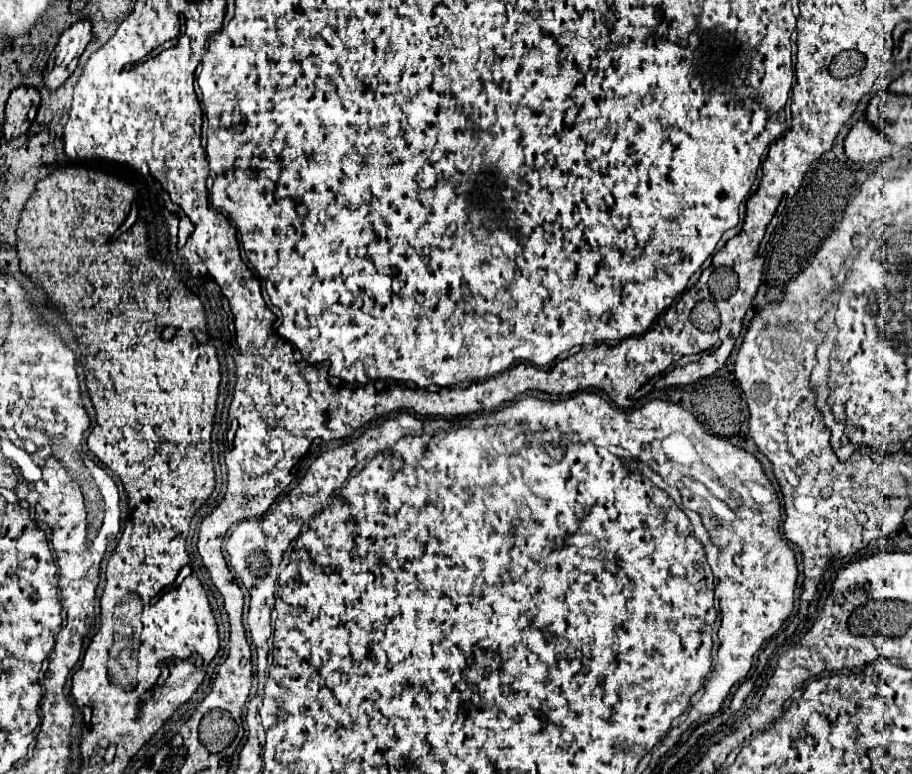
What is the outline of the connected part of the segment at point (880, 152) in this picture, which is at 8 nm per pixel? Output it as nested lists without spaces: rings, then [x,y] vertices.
[[[857,122],[845,138],[845,154],[857,164],[877,164],[891,156],[891,142],[869,122]]]

